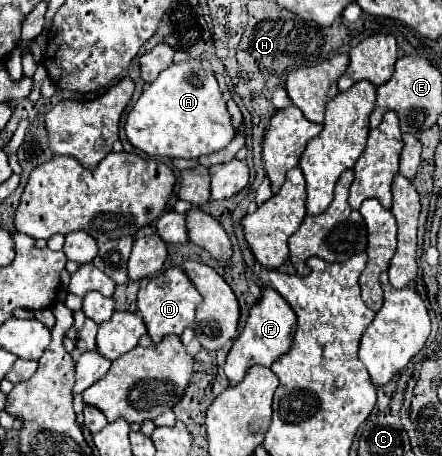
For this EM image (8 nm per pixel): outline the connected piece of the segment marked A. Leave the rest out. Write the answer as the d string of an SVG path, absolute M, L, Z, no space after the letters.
M197 59L173 63L139 97L127 115L127 139L151 157L197 159L227 147L233 137L233 121L217 79Z

